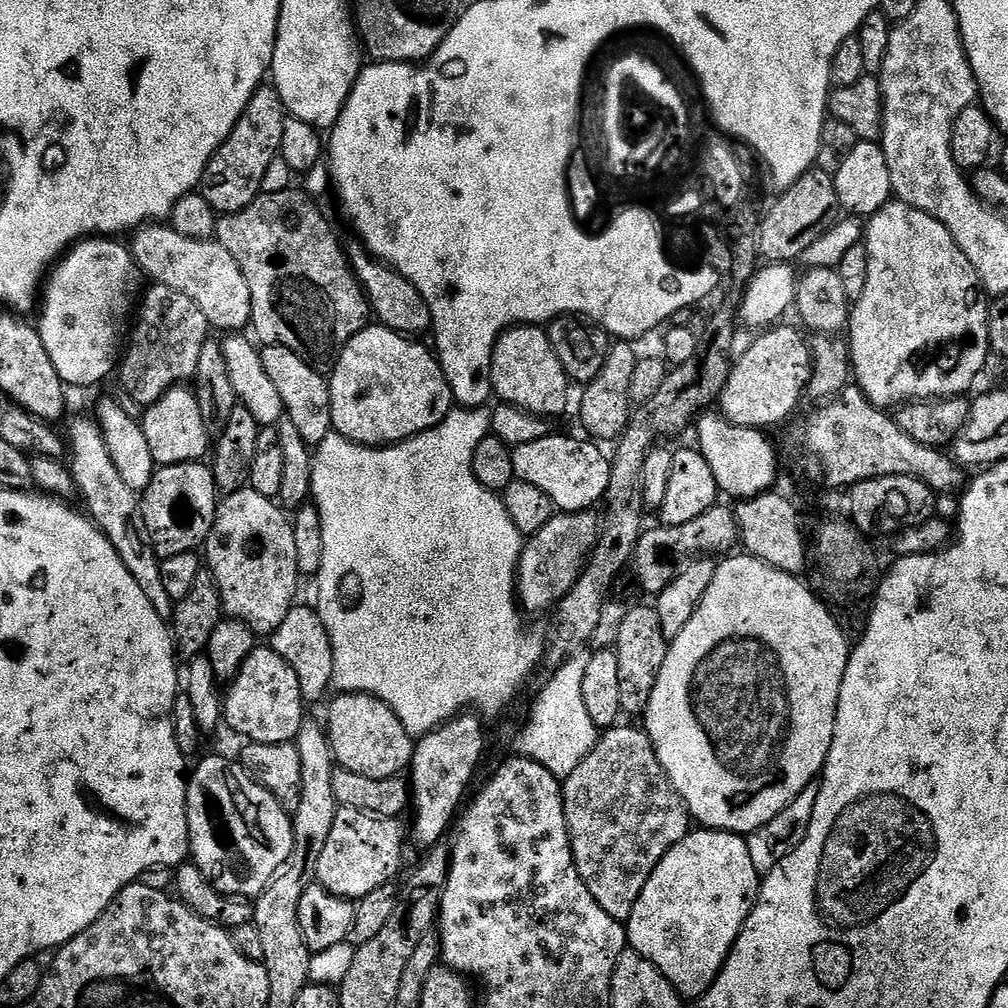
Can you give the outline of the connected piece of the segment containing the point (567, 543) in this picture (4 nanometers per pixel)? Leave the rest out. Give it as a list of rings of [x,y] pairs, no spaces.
[[[592,510],[557,514],[542,526],[542,530],[527,537],[516,577],[516,595],[525,609],[528,607],[532,612],[545,613],[555,609],[560,599],[567,596],[578,582],[602,531],[601,517],[596,514]]]

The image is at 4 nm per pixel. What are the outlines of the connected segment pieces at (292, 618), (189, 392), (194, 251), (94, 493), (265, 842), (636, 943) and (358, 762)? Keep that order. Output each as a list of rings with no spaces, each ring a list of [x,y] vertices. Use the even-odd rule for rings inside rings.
[[[294,606],[282,618],[282,626],[270,637],[270,646],[294,670],[298,678],[298,686],[302,686],[302,698],[309,705],[316,704],[324,695],[329,695],[328,688],[333,687],[334,650],[330,646],[330,634],[326,634],[326,626],[322,626],[322,618],[315,607],[300,608]]]
[[[169,387],[168,392],[162,394],[162,398],[158,398],[158,402],[147,405],[143,412],[142,427],[146,434],[146,443],[150,445],[150,454],[154,454],[154,462],[157,466],[194,463],[196,461],[203,461],[209,455],[210,437],[206,430],[206,422],[202,422],[202,406],[198,406],[198,398],[191,387]]]
[[[164,222],[143,225],[135,229],[132,238],[132,257],[141,273],[147,279],[149,276],[149,281],[185,292],[192,299],[195,311],[204,315],[206,323],[221,328],[224,334],[240,334],[251,325],[252,303],[246,274],[242,274],[242,266],[234,262],[234,254],[230,254],[219,240],[182,238],[178,230]]]
[[[76,416],[66,433],[67,447],[70,449],[70,467],[80,498],[84,498],[87,515],[106,534],[110,546],[118,550],[118,558],[122,558],[126,570],[134,574],[134,582],[142,586],[150,606],[162,619],[171,621],[174,615],[174,602],[162,583],[161,558],[151,545],[146,524],[140,516],[141,497],[126,482],[122,482],[122,474],[118,474],[118,466],[114,466],[114,458],[110,458],[110,450],[106,446],[104,431],[95,419],[88,416]]]
[[[208,756],[196,769],[191,769],[188,776],[188,843],[190,845],[190,860],[198,866],[198,870],[202,870],[202,874],[206,874],[208,881],[215,886],[222,894],[227,896],[239,896],[241,898],[255,898],[260,896],[266,891],[272,884],[273,878],[280,873],[280,869],[288,863],[288,860],[292,856],[294,850],[294,830],[292,829],[292,816],[288,812],[285,805],[274,793],[268,788],[263,788],[256,781],[253,776],[250,775],[247,770],[244,769],[243,764],[239,762],[233,762],[227,760],[224,756]]]
[[[715,830],[689,831],[688,836],[682,838],[682,842],[675,844],[673,848],[660,859],[658,866],[654,870],[654,874],[650,874],[650,882],[646,882],[646,886],[642,886],[642,894],[638,894],[638,902],[634,902],[634,910],[626,922],[628,943],[631,951],[642,954],[642,958],[646,958],[654,966],[658,966],[660,973],[675,986],[681,997],[687,998],[692,1002],[699,1000],[700,997],[705,996],[710,990],[710,986],[715,982],[718,974],[724,968],[724,963],[726,963],[728,956],[732,952],[734,942],[738,938],[738,934],[742,930],[746,918],[754,910],[756,899],[760,893],[761,883],[762,874],[758,870],[754,870],[754,861],[750,858],[748,842],[743,835],[734,832],[717,832]]]
[[[340,692],[334,696],[326,723],[333,761],[340,768],[371,780],[386,782],[391,776],[407,773],[412,763],[414,737],[402,726],[391,706],[365,692]]]

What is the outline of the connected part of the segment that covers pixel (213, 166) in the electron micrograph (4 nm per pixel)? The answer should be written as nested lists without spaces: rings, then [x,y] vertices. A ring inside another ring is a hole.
[[[262,86],[252,95],[246,110],[242,110],[242,118],[238,118],[234,130],[230,130],[230,138],[218,146],[200,180],[198,191],[216,213],[241,212],[261,196],[266,170],[280,154],[282,130],[288,119],[290,117],[276,87]]]

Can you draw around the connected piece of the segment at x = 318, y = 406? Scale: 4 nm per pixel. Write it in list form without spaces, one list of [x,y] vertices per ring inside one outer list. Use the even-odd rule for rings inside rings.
[[[282,346],[273,348],[265,347],[260,353],[266,373],[281,394],[284,402],[286,416],[293,420],[301,431],[302,438],[309,446],[315,446],[323,442],[328,436],[333,435],[332,407],[330,406],[329,381],[325,373],[314,370],[294,350],[286,350]]]

